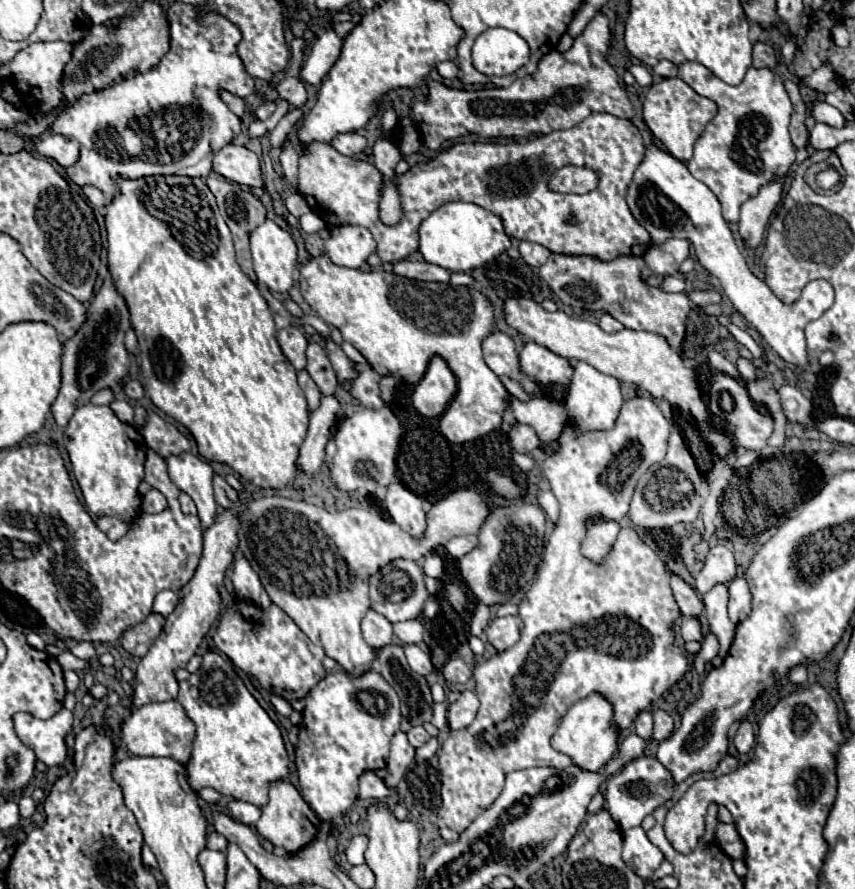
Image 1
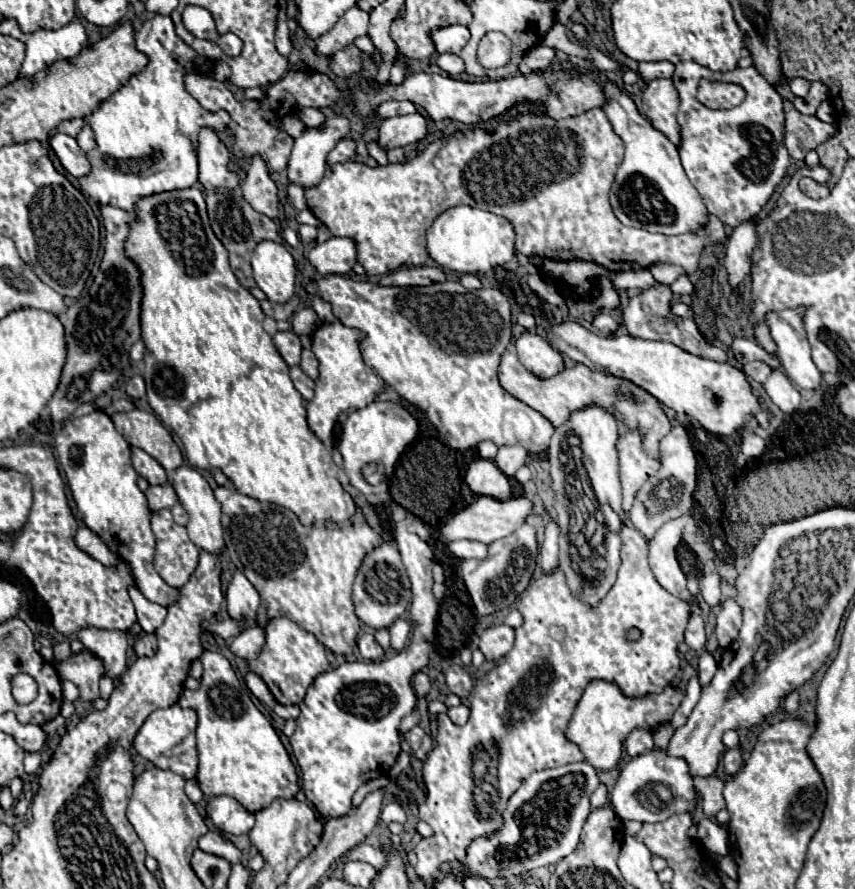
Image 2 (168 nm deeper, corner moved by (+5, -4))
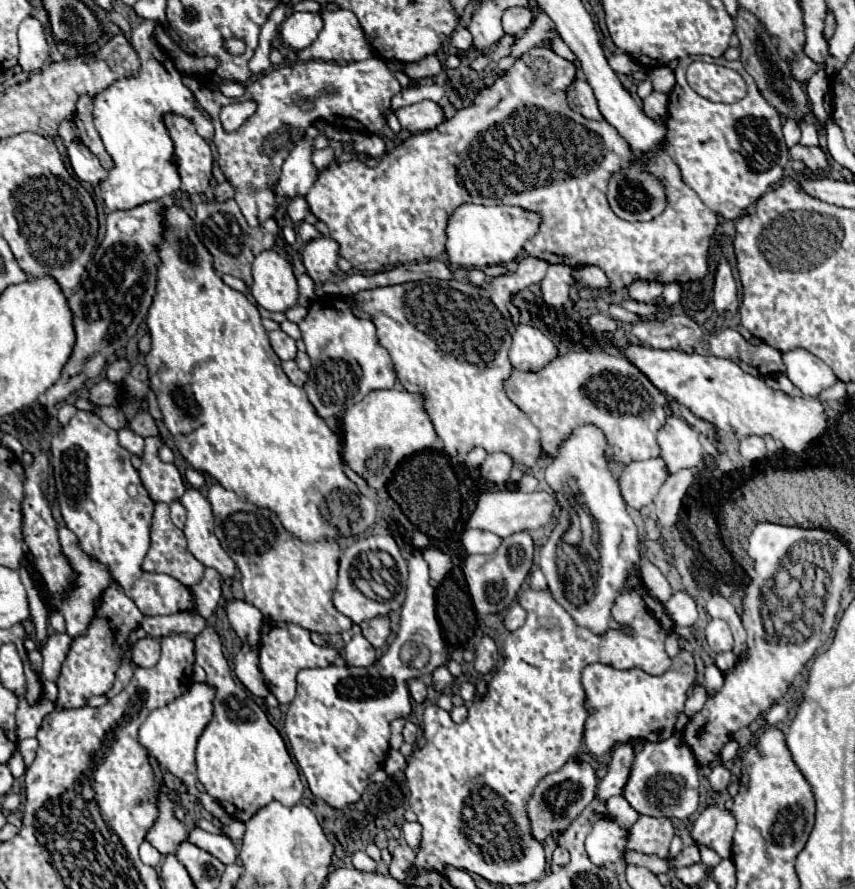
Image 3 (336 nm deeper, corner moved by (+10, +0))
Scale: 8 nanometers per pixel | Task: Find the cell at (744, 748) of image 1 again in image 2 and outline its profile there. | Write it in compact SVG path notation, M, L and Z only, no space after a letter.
M727 749L725 757L723 757L723 767L725 767L725 775L735 775L741 769L743 757L741 757L741 749Z

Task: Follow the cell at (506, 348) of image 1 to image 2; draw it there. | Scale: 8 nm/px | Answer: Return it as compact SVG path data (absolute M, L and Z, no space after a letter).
M511 347L501 357L499 381L507 393L511 393L515 399L519 399L519 401L527 403L529 407L533 407L535 411L539 411L543 417L547 417L551 421L553 427L559 427L565 421L569 421L571 413L575 413L577 409L587 409L589 405L601 405L601 409L609 411L617 421L623 421L627 425L627 429L637 429L641 433L643 449L653 459L659 459L659 441L671 429L671 421L667 419L665 411L661 409L661 403L651 393L647 393L639 385L633 385L631 381L625 381L621 377L607 377L605 373L591 371L589 367L585 367L581 363L567 367L549 379L539 379L519 363L515 349Z

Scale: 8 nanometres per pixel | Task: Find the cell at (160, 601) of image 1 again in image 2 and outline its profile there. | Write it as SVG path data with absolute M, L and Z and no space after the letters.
M129 585L129 597L131 597L133 605L135 605L137 621L139 621L139 625L143 627L143 631L145 631L145 633L155 633L155 631L163 625L165 615L167 615L167 609L161 607L161 605L157 605L157 603L147 601L147 599L139 593L139 589L137 589L135 585Z

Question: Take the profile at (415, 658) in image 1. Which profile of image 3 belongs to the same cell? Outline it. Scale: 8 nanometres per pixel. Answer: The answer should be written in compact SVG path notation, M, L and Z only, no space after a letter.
M410 679L408 689L410 689L410 695L414 697L416 703L422 703L426 699L426 685L420 679Z

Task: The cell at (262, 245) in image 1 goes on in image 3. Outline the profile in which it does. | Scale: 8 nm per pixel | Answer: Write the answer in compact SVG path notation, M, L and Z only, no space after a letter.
M276 249L262 251L252 263L252 295L268 311L286 311L298 299L292 265Z

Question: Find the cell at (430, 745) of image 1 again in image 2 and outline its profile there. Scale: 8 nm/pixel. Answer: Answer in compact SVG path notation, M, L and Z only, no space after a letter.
M459 705L459 707L451 707L449 709L449 717L455 725L465 725L467 719L469 719L469 707L465 705Z

